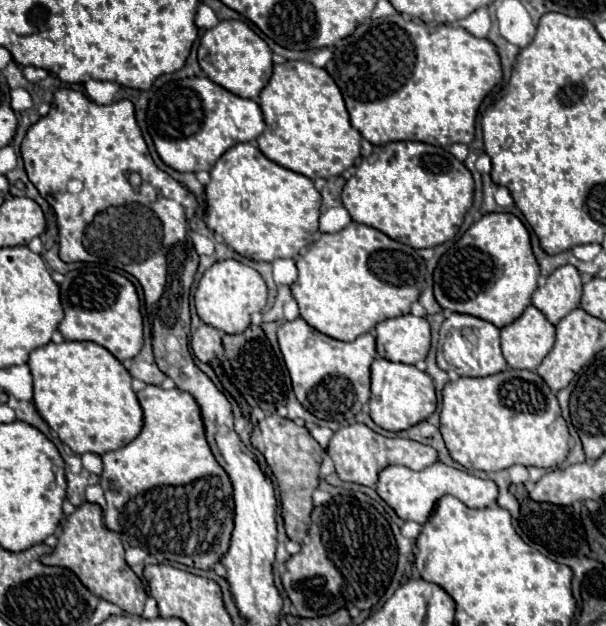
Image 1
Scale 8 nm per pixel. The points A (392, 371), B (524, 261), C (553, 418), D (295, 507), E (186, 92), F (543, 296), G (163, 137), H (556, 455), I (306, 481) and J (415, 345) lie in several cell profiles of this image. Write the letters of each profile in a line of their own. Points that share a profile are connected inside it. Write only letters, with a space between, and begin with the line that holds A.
A
B
C H
D I
E G
F
J

